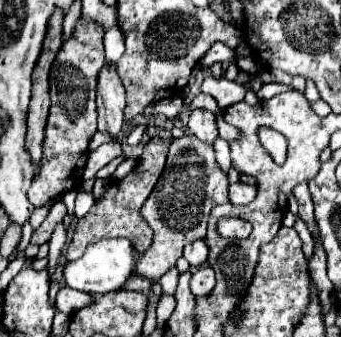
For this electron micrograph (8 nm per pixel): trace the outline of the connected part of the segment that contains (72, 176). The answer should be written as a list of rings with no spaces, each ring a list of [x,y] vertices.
[[[78,18],[78,24],[74,28],[74,34],[62,44],[60,52],[56,54],[56,60],[52,64],[50,70],[50,116],[46,122],[46,136],[44,136],[44,144],[42,144],[42,164],[40,170],[36,172],[32,186],[28,190],[28,200],[34,206],[42,206],[46,204],[50,198],[58,198],[62,194],[66,194],[68,190],[74,190],[78,186],[78,178],[84,172],[84,164],[88,158],[88,144],[90,138],[96,132],[96,76],[100,72],[100,68],[104,66],[104,30],[92,22],[92,20],[82,20]]]

